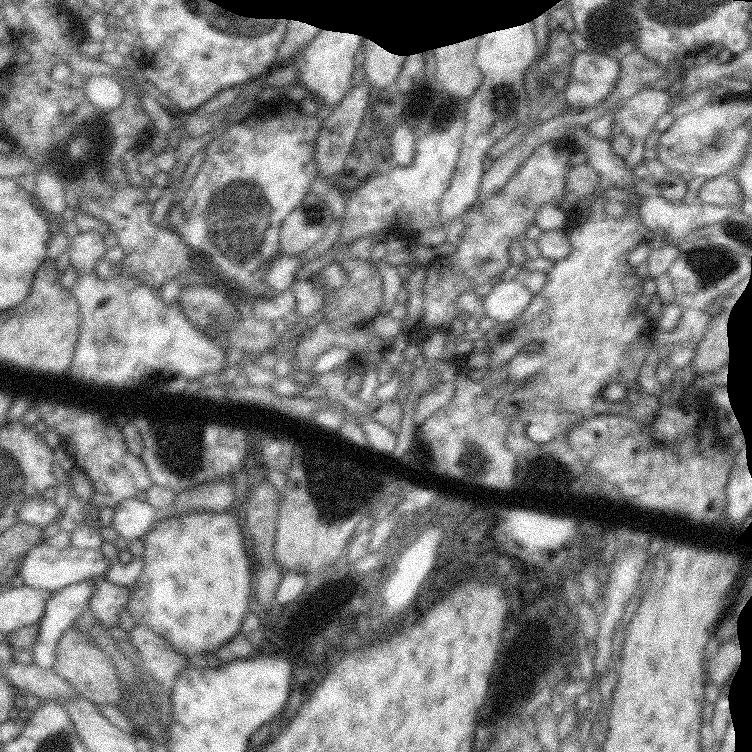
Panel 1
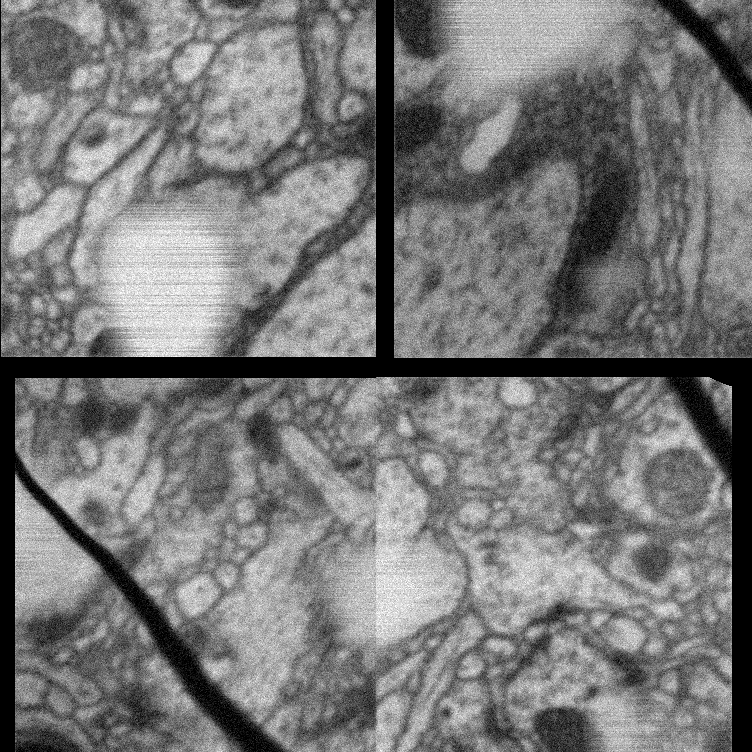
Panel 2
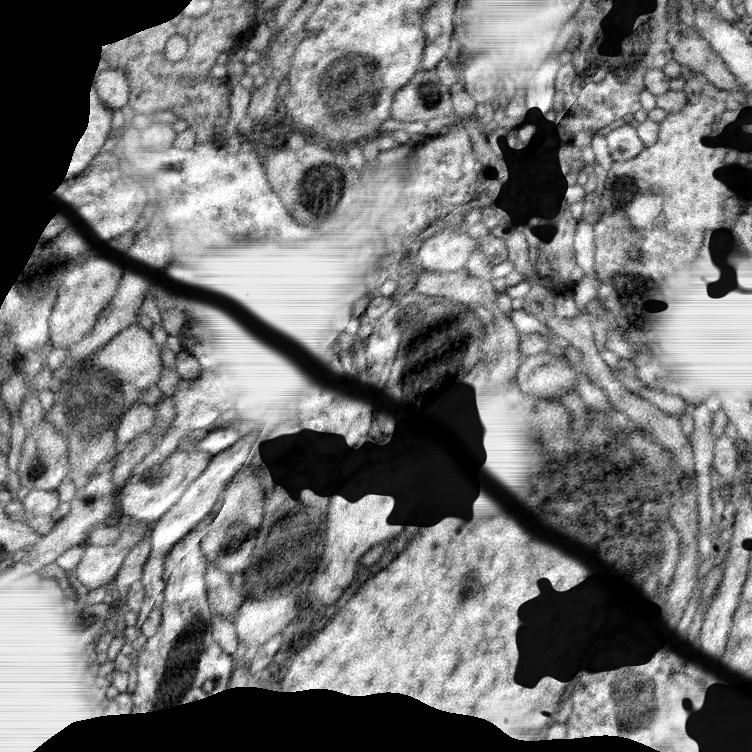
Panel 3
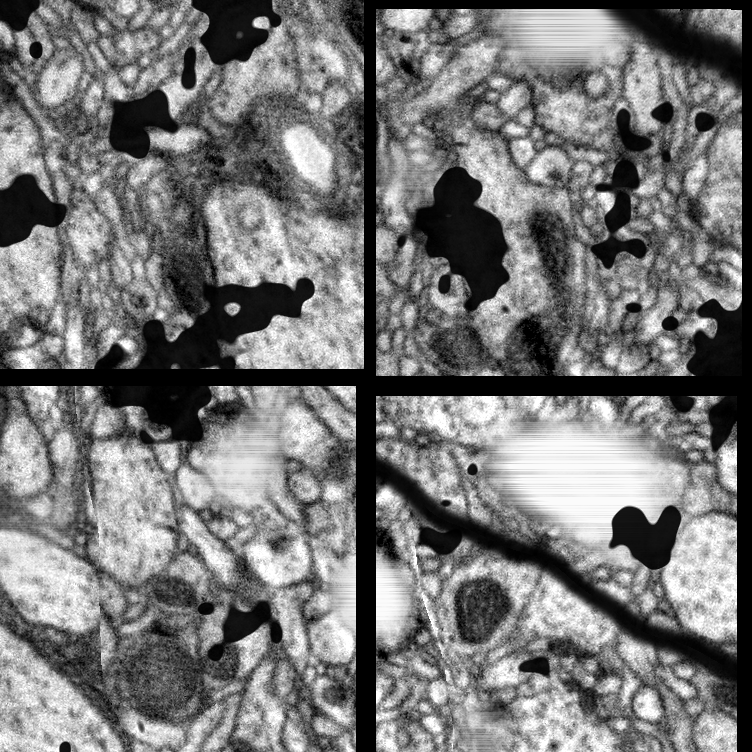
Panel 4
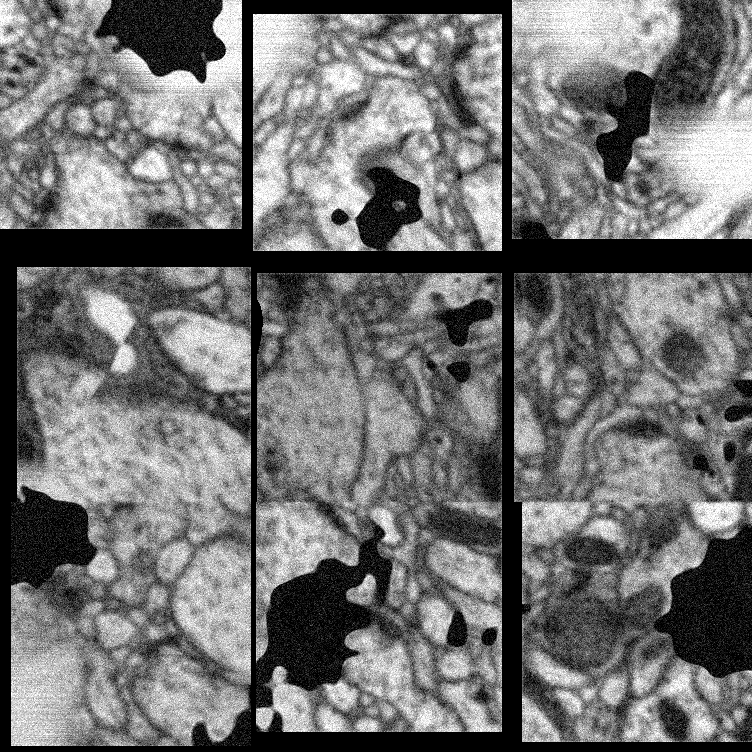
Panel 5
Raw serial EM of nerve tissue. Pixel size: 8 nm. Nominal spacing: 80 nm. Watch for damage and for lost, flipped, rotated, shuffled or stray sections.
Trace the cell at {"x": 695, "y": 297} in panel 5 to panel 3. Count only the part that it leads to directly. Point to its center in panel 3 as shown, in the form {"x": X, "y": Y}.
{"x": 364, "y": 47}

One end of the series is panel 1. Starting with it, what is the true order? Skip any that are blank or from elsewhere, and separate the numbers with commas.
1, 2, 3, 4, 5

